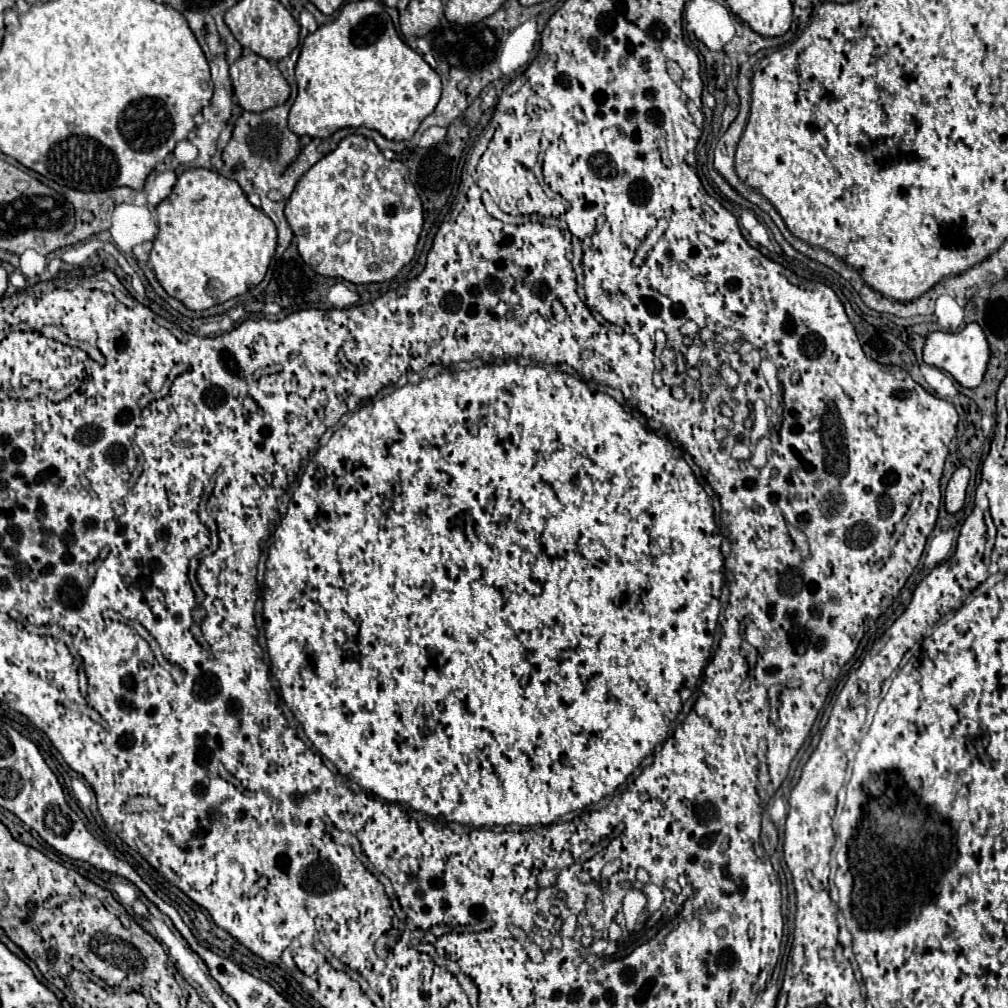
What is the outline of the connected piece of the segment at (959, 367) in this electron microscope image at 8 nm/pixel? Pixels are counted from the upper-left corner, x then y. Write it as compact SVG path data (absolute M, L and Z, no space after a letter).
M976 322L966 324L966 328L960 330L960 332L932 332L926 338L924 362L938 366L938 368L944 368L964 388L980 386L984 372L986 372L986 366L988 366L988 360L990 360L990 344L986 340L984 330Z

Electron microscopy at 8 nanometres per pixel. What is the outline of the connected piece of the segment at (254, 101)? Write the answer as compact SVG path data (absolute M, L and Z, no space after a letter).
M258 54L240 56L230 66L232 88L238 104L250 112L264 112L284 104L290 96L290 86L278 66Z

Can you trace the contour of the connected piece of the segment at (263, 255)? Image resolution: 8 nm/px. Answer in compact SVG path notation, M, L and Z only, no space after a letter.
M188 168L178 176L178 182L170 196L156 206L158 236L156 246L150 252L150 262L162 288L190 310L206 310L236 298L250 288L258 286L268 270L268 264L276 252L276 226L258 208L254 208L236 180L230 180L218 172L206 168Z

